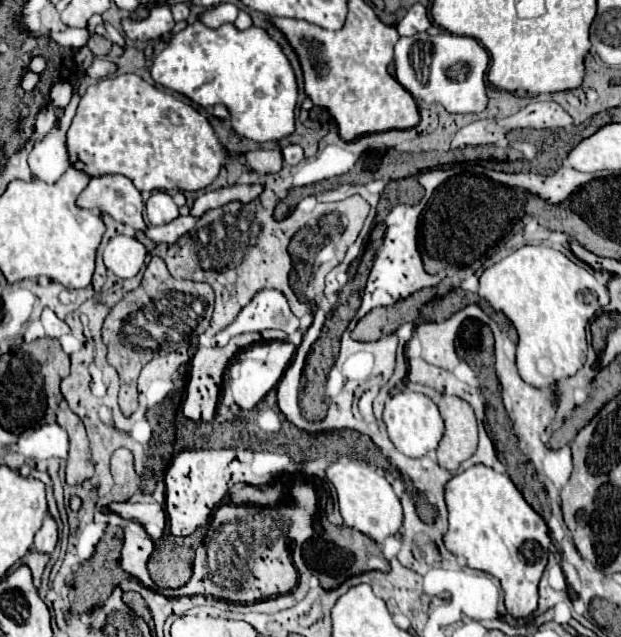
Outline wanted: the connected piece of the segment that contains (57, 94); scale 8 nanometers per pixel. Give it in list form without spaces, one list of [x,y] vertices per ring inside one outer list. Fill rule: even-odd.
[[[57,82],[51,88],[51,94],[49,94],[51,96],[51,104],[55,108],[65,108],[69,104],[69,100],[71,100],[71,94],[73,94],[73,90],[71,90],[69,82]]]

